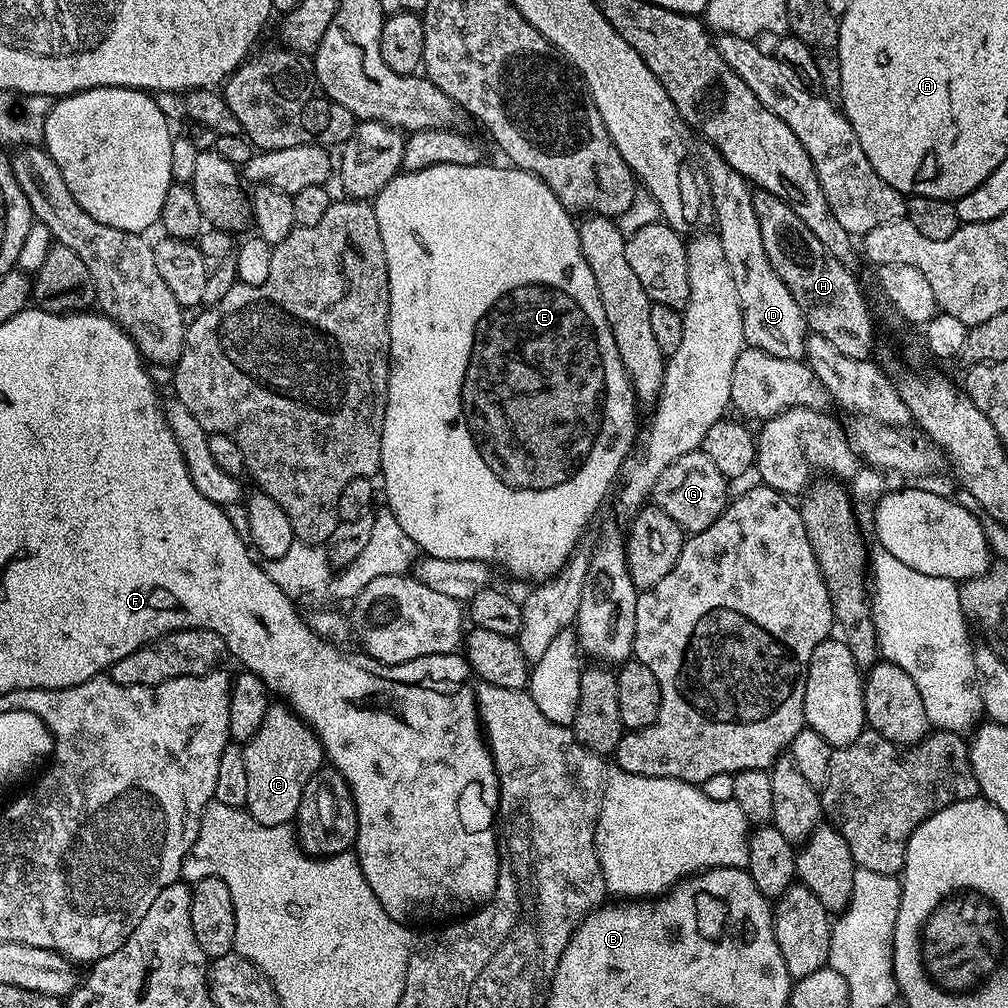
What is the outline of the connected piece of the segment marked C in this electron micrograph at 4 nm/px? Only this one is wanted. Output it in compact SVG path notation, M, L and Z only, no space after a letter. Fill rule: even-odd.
M276 703L269 707L258 734L243 745L248 786L246 811L262 822L262 826L291 825L296 818L298 802L302 802L306 782L326 764L324 748L315 730L287 704Z

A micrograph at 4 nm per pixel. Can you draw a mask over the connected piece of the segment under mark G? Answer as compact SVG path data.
M703 450L691 452L682 454L682 458L670 462L670 466L662 470L658 482L654 482L650 500L653 505L668 514L685 534L701 532L728 507L730 503L728 484L730 484L729 477L724 476L722 470L718 470L718 466L710 462L710 458L706 458Z

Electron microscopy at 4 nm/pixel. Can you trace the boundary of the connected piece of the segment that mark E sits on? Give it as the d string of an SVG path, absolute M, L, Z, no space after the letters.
M481 162L470 166L430 166L417 172L401 171L374 197L390 282L390 374L379 475L384 476L387 511L398 518L398 526L410 534L423 555L480 560L489 566L501 564L512 576L543 582L560 573L564 563L577 551L579 544L576 543L584 527L607 498L612 483L613 488L617 483L625 467L624 459L633 455L632 447L638 444L638 401L628 372L622 366L614 334L610 334L610 322L606 322L606 310L602 310L596 279L590 274L590 266L586 266L580 230L573 213L558 202L554 190L550 190L542 178L515 166L503 167L495 168Z

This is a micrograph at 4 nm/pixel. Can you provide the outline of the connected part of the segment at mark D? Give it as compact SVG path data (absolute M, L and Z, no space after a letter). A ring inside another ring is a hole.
M711 146L705 149L704 160L708 165L705 168L703 165L702 172L706 177L706 192L710 197L710 208L716 211L715 227L722 242L722 254L726 254L734 286L738 286L744 343L766 354L774 354L774 358L804 360L810 329L794 294L786 290L786 282L778 278L774 266L770 266L770 258L766 256L762 226L758 226L758 214L754 214L753 185L722 158L719 150Z

